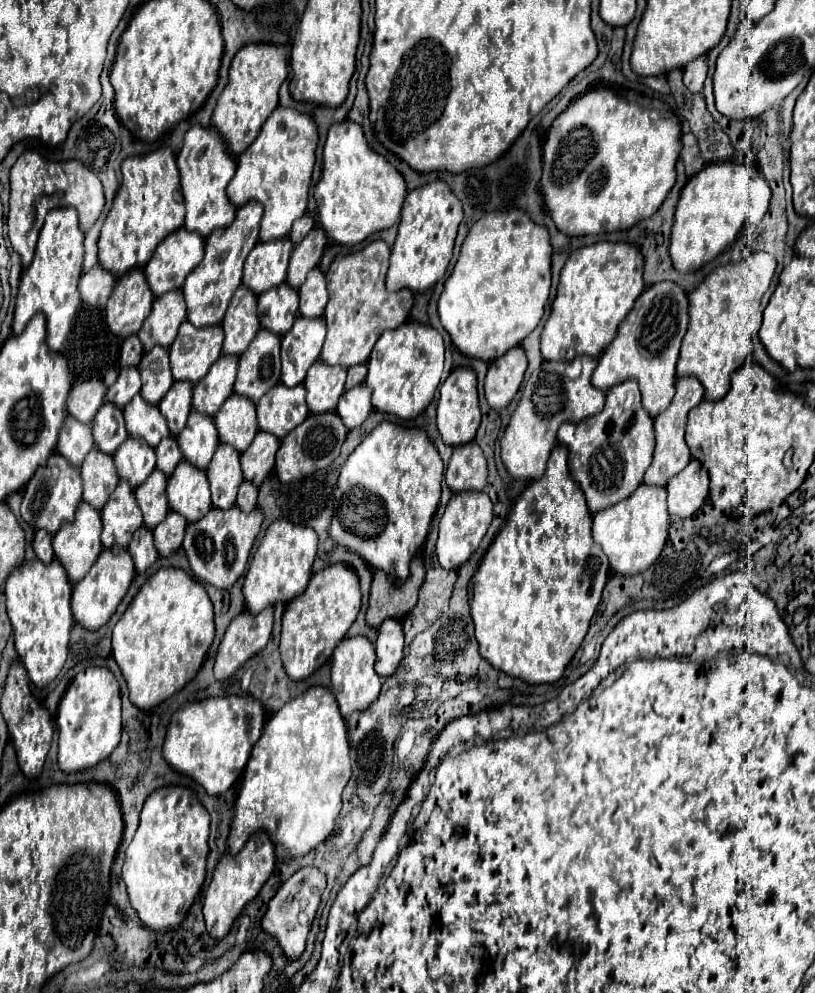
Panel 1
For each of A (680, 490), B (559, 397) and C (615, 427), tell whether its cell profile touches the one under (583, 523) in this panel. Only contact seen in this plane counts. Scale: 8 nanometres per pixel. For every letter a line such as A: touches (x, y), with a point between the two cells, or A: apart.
A: apart
B: touches (545, 465)
C: touches (574, 479)

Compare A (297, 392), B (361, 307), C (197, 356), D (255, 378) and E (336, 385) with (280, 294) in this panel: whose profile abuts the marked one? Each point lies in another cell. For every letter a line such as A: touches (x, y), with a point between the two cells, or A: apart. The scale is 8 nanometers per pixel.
A: apart
B: apart
C: apart
D: touches (271, 331)
E: apart

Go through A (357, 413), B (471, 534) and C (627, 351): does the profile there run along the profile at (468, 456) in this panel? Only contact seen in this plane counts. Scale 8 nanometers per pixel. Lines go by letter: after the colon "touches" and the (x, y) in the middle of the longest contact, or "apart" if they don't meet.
A: apart
B: touches (469, 491)
C: apart

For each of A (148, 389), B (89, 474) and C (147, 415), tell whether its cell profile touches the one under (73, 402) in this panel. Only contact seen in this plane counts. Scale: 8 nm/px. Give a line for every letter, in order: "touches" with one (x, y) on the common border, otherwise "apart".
A: apart
B: apart
C: apart

